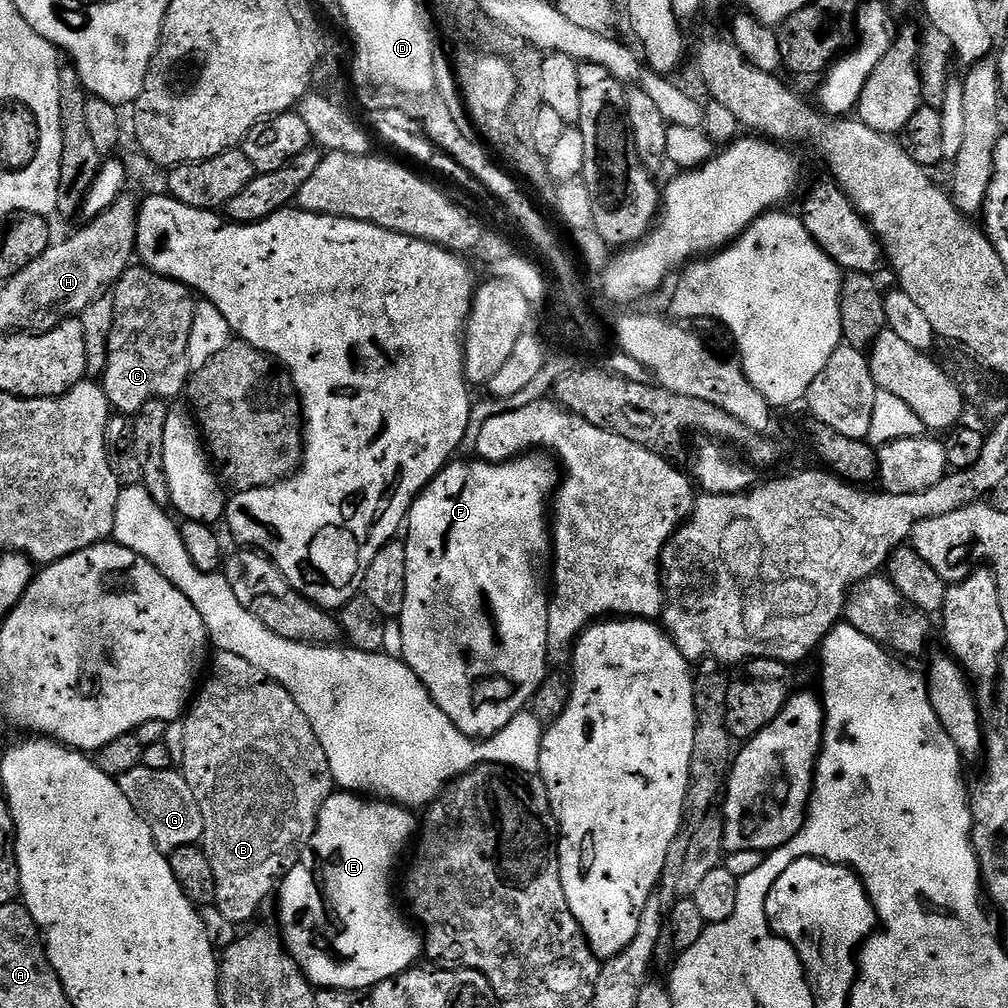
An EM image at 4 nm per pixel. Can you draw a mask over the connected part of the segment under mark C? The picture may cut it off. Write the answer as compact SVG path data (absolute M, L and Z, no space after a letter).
M130 266L121 274L110 292L114 298L114 330L108 339L108 358L102 387L109 405L117 413L135 414L151 400L172 402L187 389L190 373L186 346L190 346L190 330L194 327L194 310L198 303L191 288L159 276L143 266Z

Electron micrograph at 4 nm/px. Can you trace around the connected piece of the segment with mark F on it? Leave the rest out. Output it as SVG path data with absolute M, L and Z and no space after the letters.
M525 454L523 456L517 456L514 460L508 460L504 464L490 464L487 462L456 463L457 462L449 463L448 467L443 468L436 477L425 486L424 491L417 496L415 502L412 504L412 509L408 512L406 521L408 540L405 539L403 541L403 546L406 550L406 602L402 606L402 614L398 617L398 621L402 630L402 641L405 650L403 661L411 668L412 673L420 679L422 686L430 694L432 701L442 710L442 714L446 714L446 718L450 718L450 722L454 722L454 726L458 726L458 730L462 734L466 734L477 740L487 740L488 737L494 736L502 731L518 713L525 711L525 709L529 707L530 701L536 695L536 692L542 686L544 680L549 679L550 676L550 672L548 672L548 668L550 669L550 661L548 659L548 602L550 599L550 557L554 552L552 547L552 533L550 531L550 501L555 497L562 483L562 472L558 467L557 461L548 454Z

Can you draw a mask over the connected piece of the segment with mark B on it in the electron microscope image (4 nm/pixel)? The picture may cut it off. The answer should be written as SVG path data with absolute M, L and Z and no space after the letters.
M229 652L215 653L207 676L182 720L182 775L190 790L194 790L194 798L202 810L202 847L210 858L216 883L214 907L231 924L243 926L247 920L255 918L264 899L277 891L278 885L298 862L301 850L308 845L308 839L318 826L326 798L332 796L334 781L330 762L306 714L298 710L285 688L268 679L265 672L250 666L246 658Z

